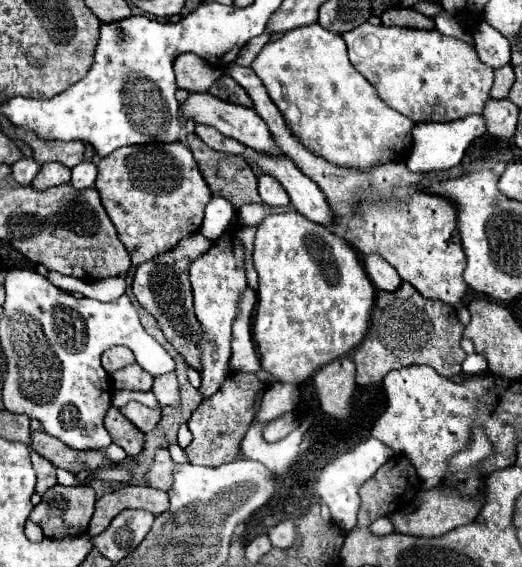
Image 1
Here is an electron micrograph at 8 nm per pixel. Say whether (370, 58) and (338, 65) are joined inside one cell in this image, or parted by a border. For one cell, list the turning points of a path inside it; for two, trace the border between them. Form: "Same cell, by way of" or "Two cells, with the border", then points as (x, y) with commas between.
Two cells, with the border (342, 35), (348, 48), (348, 59), (355, 67), (355, 70), (365, 76), (377, 89), (379, 98), (382, 98), (387, 106), (394, 108)

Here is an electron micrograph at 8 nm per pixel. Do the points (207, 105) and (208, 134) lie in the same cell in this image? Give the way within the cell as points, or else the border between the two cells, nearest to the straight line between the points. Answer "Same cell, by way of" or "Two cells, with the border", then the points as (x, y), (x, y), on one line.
Two cells, with the border (197, 125), (213, 126), (213, 128), (216, 128), (227, 138), (233, 138), (233, 140), (237, 140), (237, 142), (241, 142), (241, 144), (248, 147)

